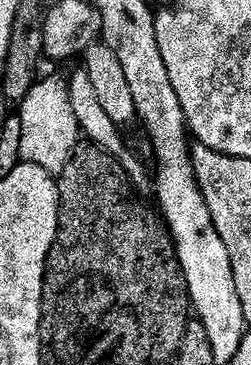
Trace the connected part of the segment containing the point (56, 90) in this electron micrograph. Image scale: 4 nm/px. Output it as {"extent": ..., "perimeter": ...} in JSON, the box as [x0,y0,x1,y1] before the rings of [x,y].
{"extent":[18,75,81,175],"perimeter":[[[56,75],[37,80],[18,109],[22,123],[22,143],[19,144],[21,160],[40,166],[47,173],[59,175],[72,158],[73,149],[79,144],[81,134],[72,110],[67,80]]]}

